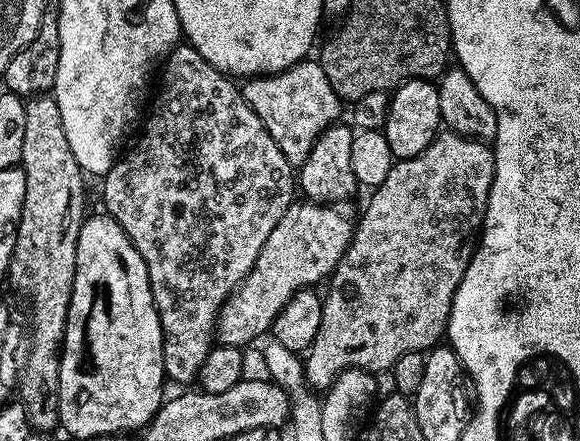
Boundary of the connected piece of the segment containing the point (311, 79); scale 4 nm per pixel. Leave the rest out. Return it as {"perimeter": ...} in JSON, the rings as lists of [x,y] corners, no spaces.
{"perimeter":[[[308,57],[293,64],[276,75],[257,75],[246,80],[241,90],[243,99],[261,117],[261,125],[269,129],[269,137],[277,141],[281,153],[291,162],[292,168],[299,168],[309,157],[315,142],[326,127],[340,118],[339,110],[345,107],[344,100],[329,85],[323,63]]]}

